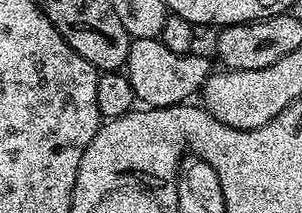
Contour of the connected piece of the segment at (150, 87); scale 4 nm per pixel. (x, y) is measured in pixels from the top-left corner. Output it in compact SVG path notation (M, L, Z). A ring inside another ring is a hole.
M158 38L132 39L123 72L131 84L134 97L142 105L152 109L182 105L200 91L213 72L210 62L199 54L175 53Z

